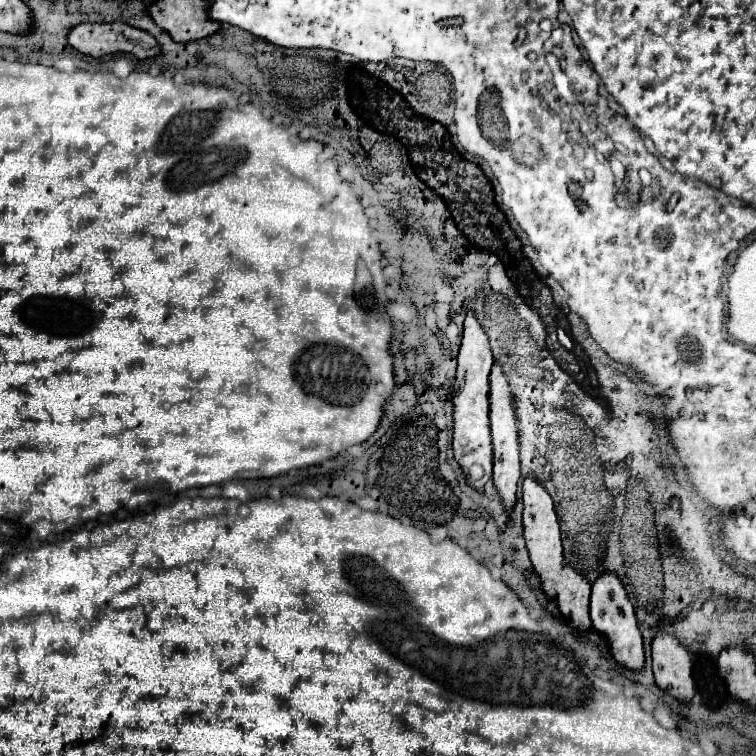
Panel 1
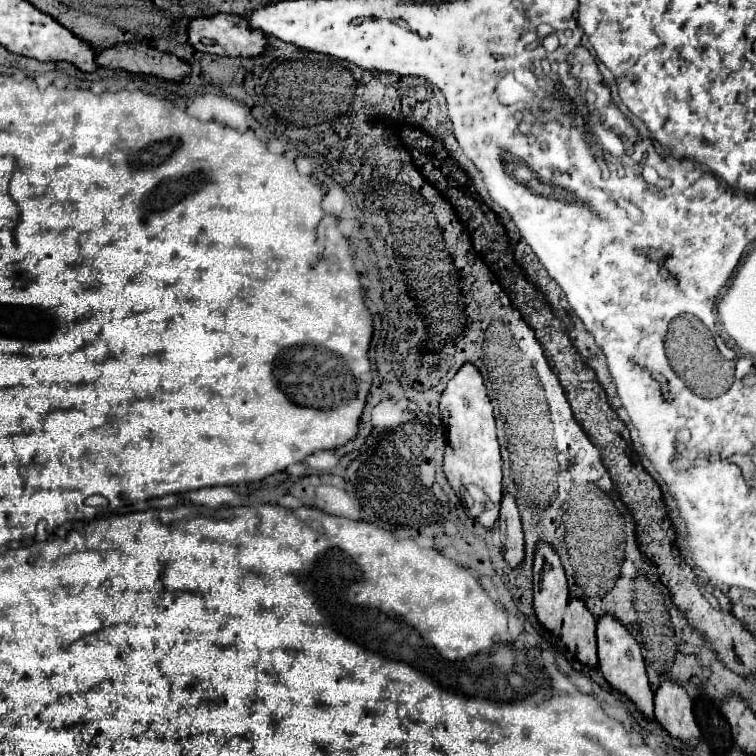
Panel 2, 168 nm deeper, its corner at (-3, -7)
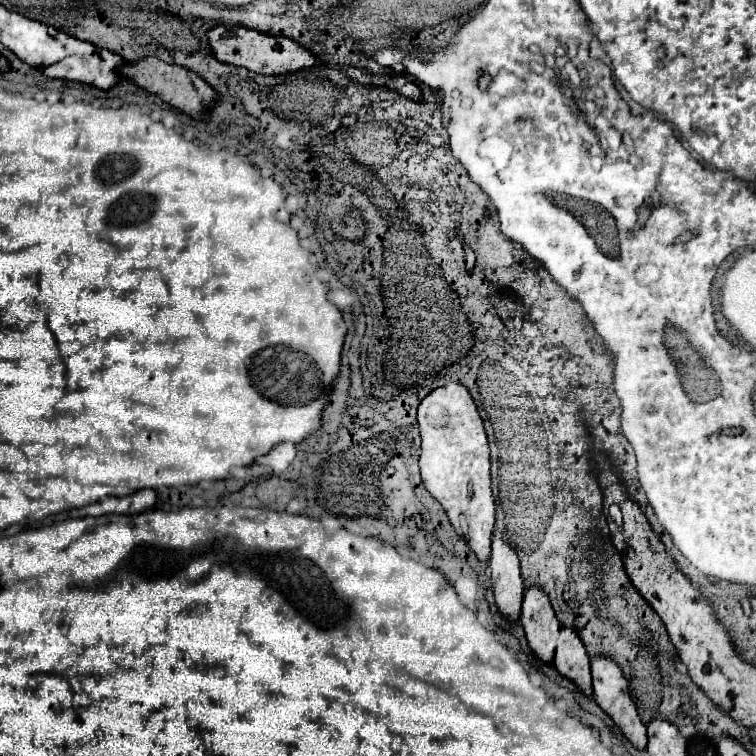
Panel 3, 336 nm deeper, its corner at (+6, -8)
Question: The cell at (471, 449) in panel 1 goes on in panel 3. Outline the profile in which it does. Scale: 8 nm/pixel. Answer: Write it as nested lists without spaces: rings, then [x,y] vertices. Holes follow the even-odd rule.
[[[450,382],[430,392],[418,406],[418,430],[422,438],[418,464],[426,490],[440,502],[456,530],[460,528],[460,516],[466,516],[468,532],[464,540],[476,558],[486,562],[490,558],[496,508],[490,488],[488,440],[470,392],[458,382]]]

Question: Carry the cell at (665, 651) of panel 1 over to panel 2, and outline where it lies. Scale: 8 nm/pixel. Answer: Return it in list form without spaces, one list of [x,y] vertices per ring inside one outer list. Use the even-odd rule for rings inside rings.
[[[665,677],[655,691],[655,719],[669,735],[679,737],[689,745],[699,741],[701,731],[695,723],[693,701],[683,685],[671,677]]]

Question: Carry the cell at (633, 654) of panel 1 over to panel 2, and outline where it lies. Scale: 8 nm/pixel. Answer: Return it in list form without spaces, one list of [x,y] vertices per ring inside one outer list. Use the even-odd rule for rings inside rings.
[[[605,613],[597,619],[597,645],[599,645],[599,669],[603,677],[615,689],[625,693],[637,705],[637,709],[651,719],[653,717],[653,691],[649,687],[647,673],[645,673],[645,661],[643,661],[641,647],[635,641],[635,637],[627,631],[623,623],[619,623],[619,619]]]

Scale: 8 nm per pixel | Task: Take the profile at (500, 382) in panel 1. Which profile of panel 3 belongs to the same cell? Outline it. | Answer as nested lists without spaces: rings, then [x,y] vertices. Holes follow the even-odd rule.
[[[496,536],[492,540],[492,556],[488,564],[498,612],[510,622],[516,622],[522,610],[524,582],[520,578],[520,562],[514,548]]]

